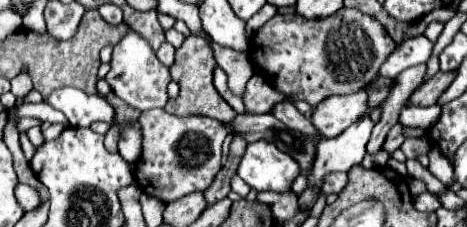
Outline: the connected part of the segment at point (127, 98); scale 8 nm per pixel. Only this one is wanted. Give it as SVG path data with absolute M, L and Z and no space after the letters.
M128 31L126 37L118 45L114 45L110 67L112 69L108 71L106 81L124 103L128 103L130 107L134 107L138 111L148 111L148 109L156 109L156 107L166 105L166 101L168 101L166 87L170 83L168 67L164 67L156 59L150 45L136 31Z

